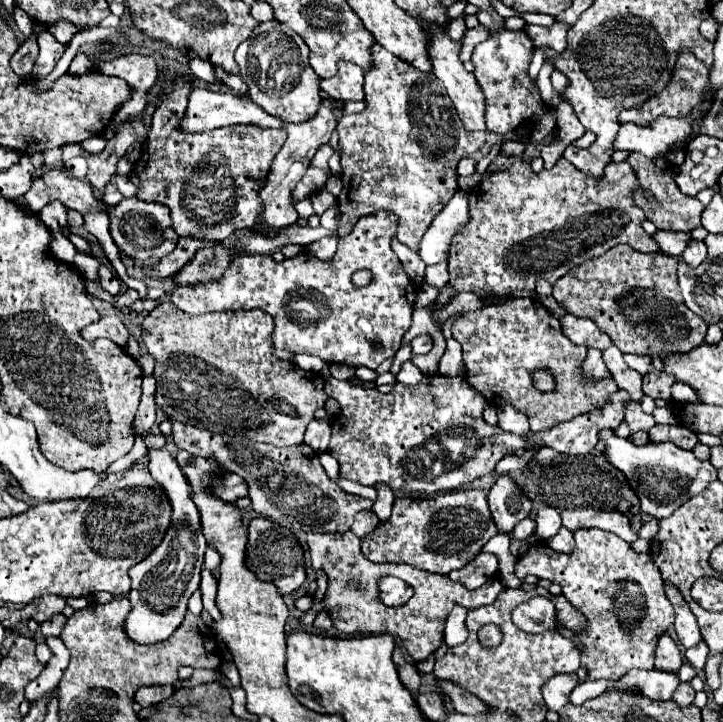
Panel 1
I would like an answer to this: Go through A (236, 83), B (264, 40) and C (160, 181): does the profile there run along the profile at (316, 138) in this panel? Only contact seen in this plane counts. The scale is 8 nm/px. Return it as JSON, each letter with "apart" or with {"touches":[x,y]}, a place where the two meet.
{"A":"apart","B":{"touches":[309,117]},"C":{"touches":[266,177]}}

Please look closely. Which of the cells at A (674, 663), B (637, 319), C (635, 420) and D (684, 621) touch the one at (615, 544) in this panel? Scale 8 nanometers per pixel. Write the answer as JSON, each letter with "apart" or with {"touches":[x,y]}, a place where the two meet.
{"A":{"touches":[655,647]},"B":"apart","C":"apart","D":{"touches":[669,601]}}

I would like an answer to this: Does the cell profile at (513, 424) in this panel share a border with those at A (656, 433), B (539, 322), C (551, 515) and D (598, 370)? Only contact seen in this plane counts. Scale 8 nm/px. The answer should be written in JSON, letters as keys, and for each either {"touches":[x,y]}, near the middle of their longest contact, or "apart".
{"A":"apart","B":{"touches":[517,410]},"C":"apart","D":"apart"}

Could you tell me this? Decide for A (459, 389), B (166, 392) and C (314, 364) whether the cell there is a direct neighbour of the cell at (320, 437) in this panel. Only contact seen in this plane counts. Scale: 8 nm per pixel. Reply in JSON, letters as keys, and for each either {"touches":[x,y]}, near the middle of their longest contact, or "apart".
{"A":{"touches":[330,435]},"B":{"touches":[309,423]},"C":"apart"}

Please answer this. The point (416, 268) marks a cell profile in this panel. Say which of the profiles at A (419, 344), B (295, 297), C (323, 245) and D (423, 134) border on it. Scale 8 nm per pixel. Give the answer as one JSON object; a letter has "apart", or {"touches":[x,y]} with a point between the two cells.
{"A":"apart","B":{"touches":[401,262]},"C":"apart","D":{"touches":[406,244]}}

